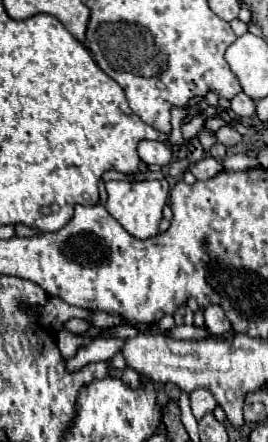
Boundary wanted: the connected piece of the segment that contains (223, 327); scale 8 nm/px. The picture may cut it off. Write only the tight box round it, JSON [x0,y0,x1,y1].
[204,304,230,338]

